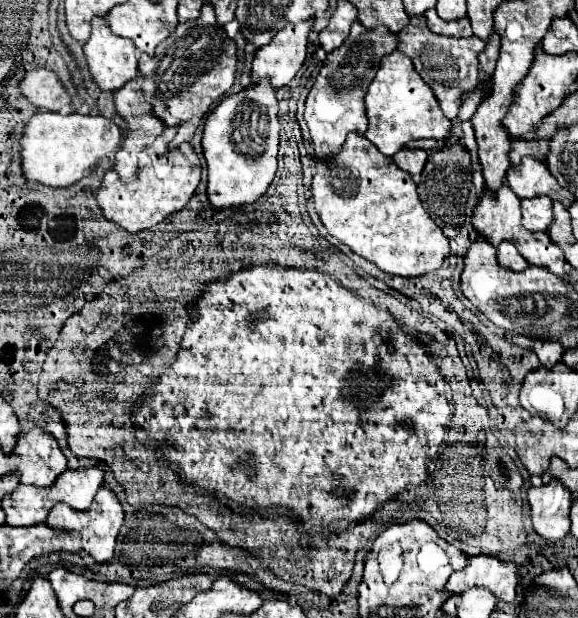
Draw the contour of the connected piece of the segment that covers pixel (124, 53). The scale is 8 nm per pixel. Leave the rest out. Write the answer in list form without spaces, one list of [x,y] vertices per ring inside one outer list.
[[[106,18],[92,20],[92,34],[88,44],[84,44],[84,56],[92,74],[92,80],[98,84],[100,90],[120,90],[126,82],[138,76],[138,50],[128,38],[120,38],[108,30]]]

